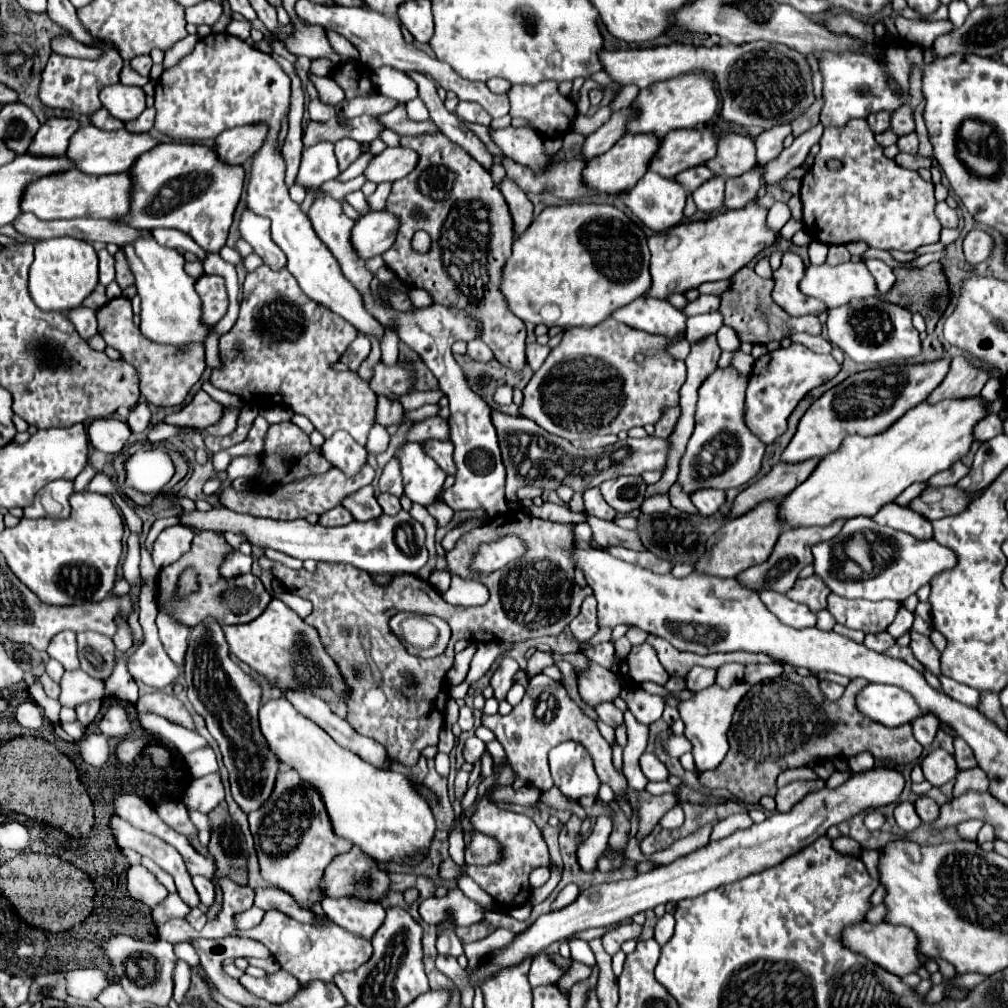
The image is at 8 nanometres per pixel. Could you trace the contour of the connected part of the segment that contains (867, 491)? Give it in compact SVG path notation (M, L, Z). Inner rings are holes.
M981 395L963 399L963 401L945 399L937 405L921 403L921 405L913 407L909 413L905 413L905 417L901 417L901 421L893 423L887 431L883 431L879 435L847 437L839 451L835 451L829 457L825 457L823 461L819 461L815 471L801 485L797 485L787 497L781 499L779 521L785 527L795 529L795 527L815 527L815 525L827 527L833 521L839 521L839 519L849 521L859 515L873 517L885 503L895 501L897 495L903 493L903 489L907 489L911 483L927 481L935 473L949 469L957 459L963 459L973 443L973 425L979 419L983 419L985 415L987 415L985 399Z

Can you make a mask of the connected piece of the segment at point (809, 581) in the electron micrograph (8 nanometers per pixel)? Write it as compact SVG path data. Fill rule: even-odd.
M807 577L807 579L797 579L795 585L787 591L787 597L807 605L809 609L813 609L813 613L819 613L823 609L827 609L827 595L831 593L831 589L821 583L821 577Z

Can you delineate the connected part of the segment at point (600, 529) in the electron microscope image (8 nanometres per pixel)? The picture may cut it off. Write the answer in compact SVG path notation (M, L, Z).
M587 515L587 525L593 529L593 539L601 545L601 547L607 547L607 545L621 545L621 547L627 547L627 549L635 549L635 551L645 551L645 547L641 545L637 533L633 531L627 531L627 529L621 529L617 527L615 523L609 523L609 521L603 521L603 519L595 519L593 515Z

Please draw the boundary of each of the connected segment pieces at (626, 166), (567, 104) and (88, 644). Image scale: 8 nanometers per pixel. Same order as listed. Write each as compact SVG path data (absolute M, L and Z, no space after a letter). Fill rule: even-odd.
M623 135L607 153L593 157L583 167L583 183L601 195L617 195L629 191L647 171L647 163L657 151L657 139L653 135Z
M543 81L537 85L513 85L509 91L509 101L511 101L511 117L529 119L531 123L529 127L541 133L543 139L561 137L565 131L569 131L575 117L575 107L571 99L559 95L555 81Z
M85 631L77 633L77 645L81 669L91 677L105 681L113 671L113 653L115 653L113 641L101 633Z

